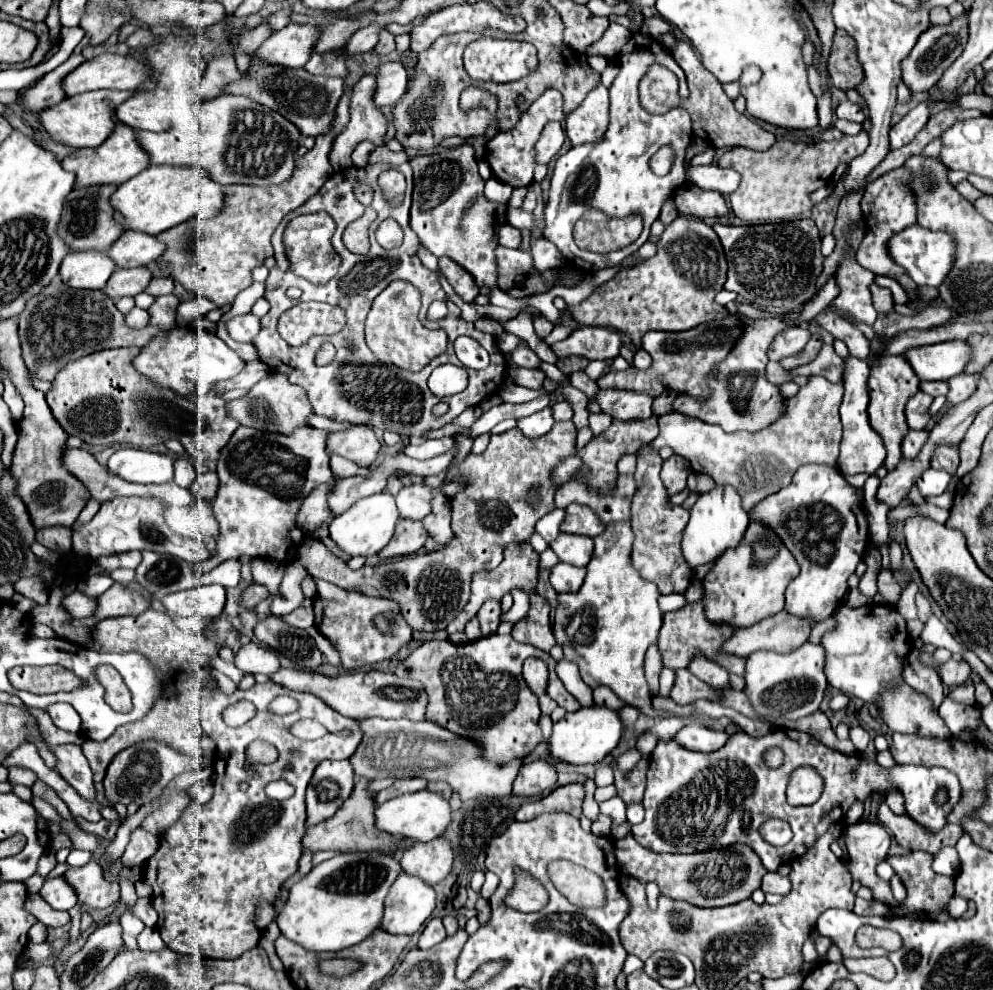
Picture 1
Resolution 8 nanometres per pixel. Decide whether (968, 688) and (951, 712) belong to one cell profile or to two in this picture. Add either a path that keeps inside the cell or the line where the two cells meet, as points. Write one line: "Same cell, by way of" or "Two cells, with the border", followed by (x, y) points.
Two cells, with the border (947, 696), (950, 697), (950, 699), (952, 699), (955, 703), (974, 706)

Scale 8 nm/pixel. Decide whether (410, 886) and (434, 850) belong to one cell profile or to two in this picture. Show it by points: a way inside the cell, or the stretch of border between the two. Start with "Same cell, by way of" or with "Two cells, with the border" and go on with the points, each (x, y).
Two cells, with the border (402, 872), (406, 873), (407, 875), (410, 875), (411, 877), (417, 877), (417, 879), (421, 879), (421, 881), (424, 881), (427, 885), (434, 886)

